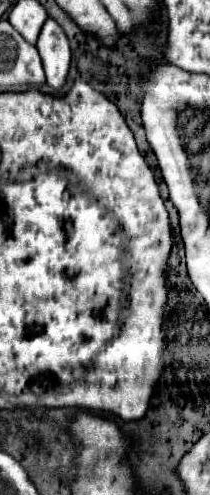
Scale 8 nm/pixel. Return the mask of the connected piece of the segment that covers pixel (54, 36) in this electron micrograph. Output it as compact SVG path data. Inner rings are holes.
M52 18L46 20L36 48L44 64L48 86L52 90L60 90L66 82L72 56L70 56L70 44L64 30Z

